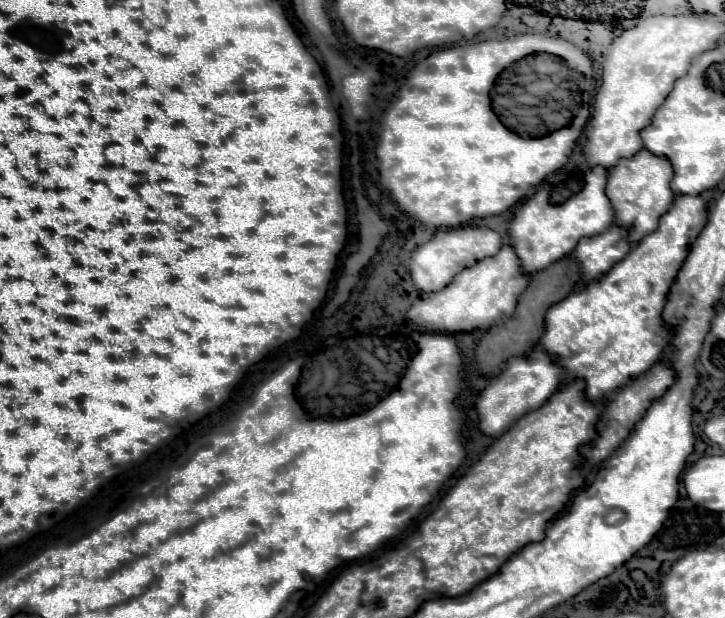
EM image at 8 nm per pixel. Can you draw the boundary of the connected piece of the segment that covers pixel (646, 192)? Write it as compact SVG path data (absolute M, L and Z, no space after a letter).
M646 148L636 152L630 158L620 158L618 164L608 174L608 186L606 194L612 200L614 212L616 212L616 224L632 224L632 242L640 240L640 236L646 236L656 228L660 216L668 212L674 200L674 192L670 188L674 170L666 156L658 156Z

